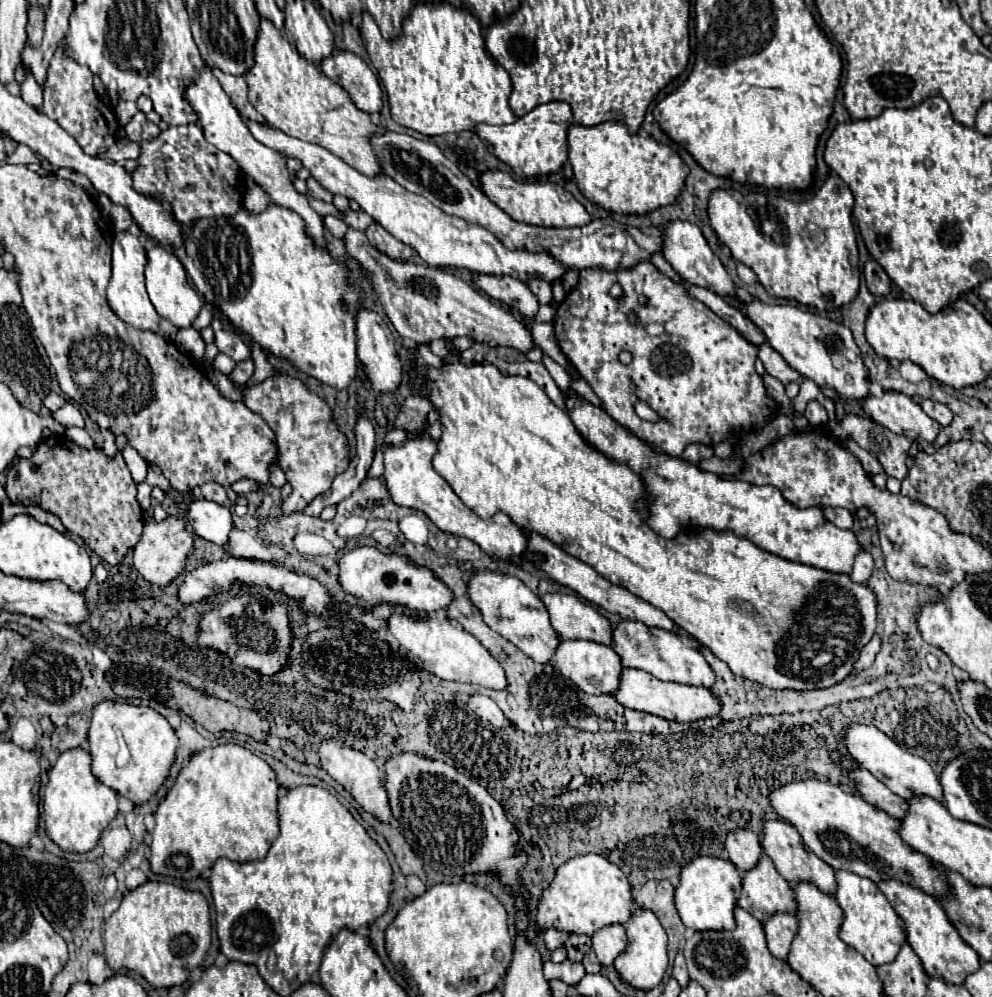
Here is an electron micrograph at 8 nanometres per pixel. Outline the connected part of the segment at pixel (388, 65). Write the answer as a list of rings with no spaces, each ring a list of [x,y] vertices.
[[[416,3],[410,15],[404,21],[402,35],[398,39],[382,39],[378,25],[370,17],[370,13],[362,15],[362,37],[366,41],[368,55],[372,65],[378,71],[378,77],[386,89],[392,119],[408,129],[414,129],[422,135],[444,135],[444,133],[460,133],[460,131],[474,131],[476,125],[506,125],[514,123],[516,115],[508,105],[508,97],[512,93],[510,75],[502,65],[488,55],[482,29],[478,19],[466,11],[456,9],[450,3]]]

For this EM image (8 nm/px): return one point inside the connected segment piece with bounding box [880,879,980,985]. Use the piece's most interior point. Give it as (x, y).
(944, 954)

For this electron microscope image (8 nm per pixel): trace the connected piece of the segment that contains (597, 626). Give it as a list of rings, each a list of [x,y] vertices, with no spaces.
[[[548,593],[542,601],[550,613],[552,627],[564,641],[584,639],[612,645],[612,623],[596,607],[564,593]]]

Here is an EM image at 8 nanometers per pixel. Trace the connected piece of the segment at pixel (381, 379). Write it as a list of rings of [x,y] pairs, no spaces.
[[[360,307],[356,313],[356,337],[358,337],[358,359],[364,365],[364,373],[372,387],[382,393],[382,391],[394,391],[398,383],[402,381],[402,365],[396,353],[396,343],[394,343],[394,333],[392,329],[384,323],[384,319],[366,307]]]

